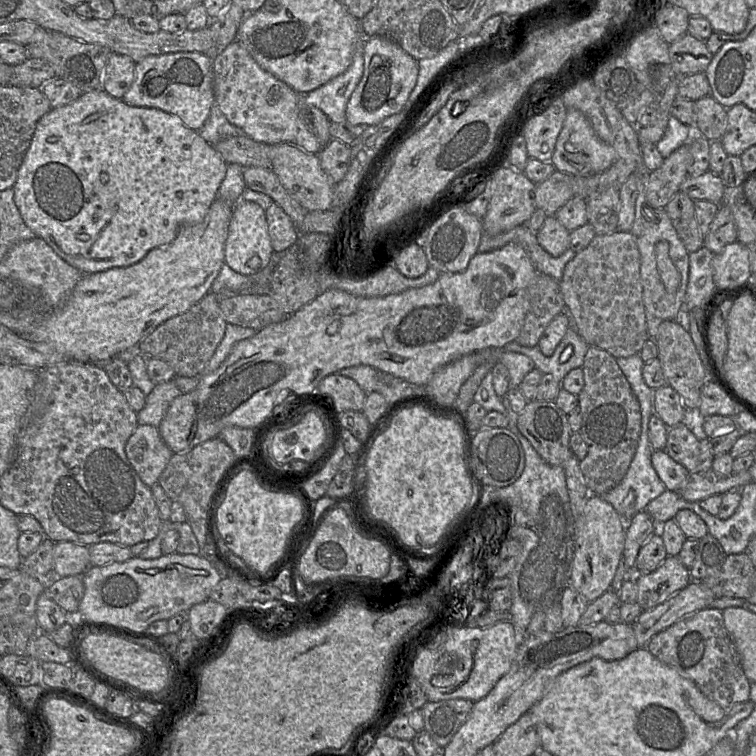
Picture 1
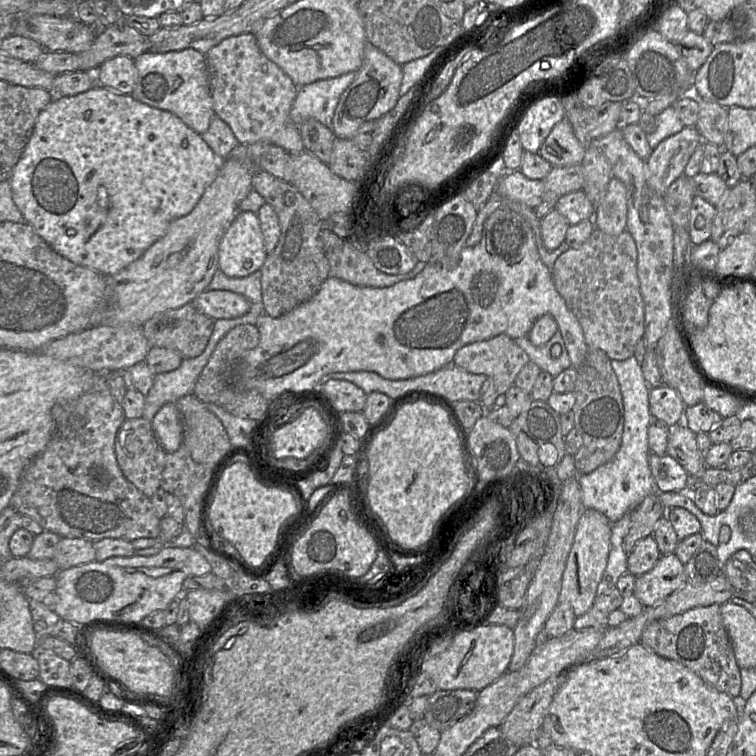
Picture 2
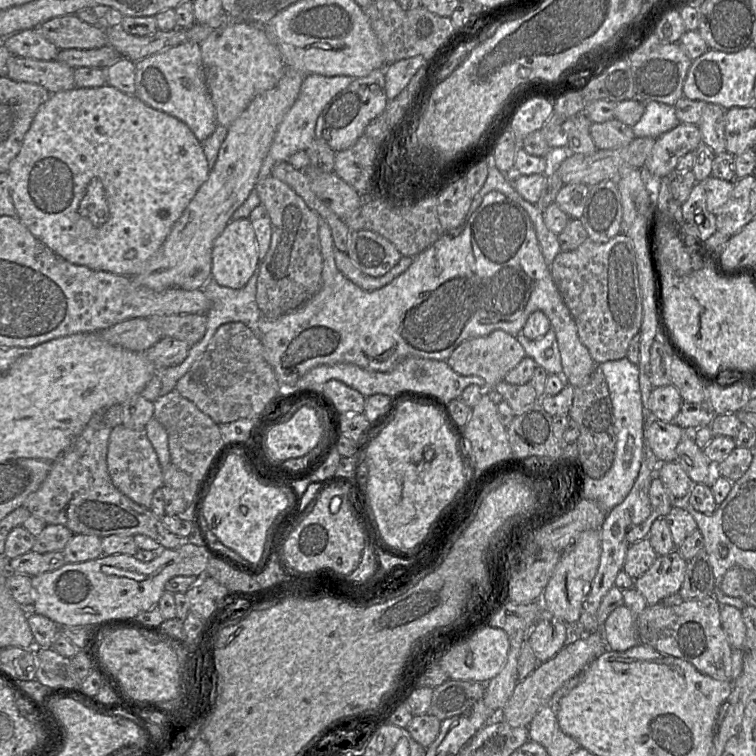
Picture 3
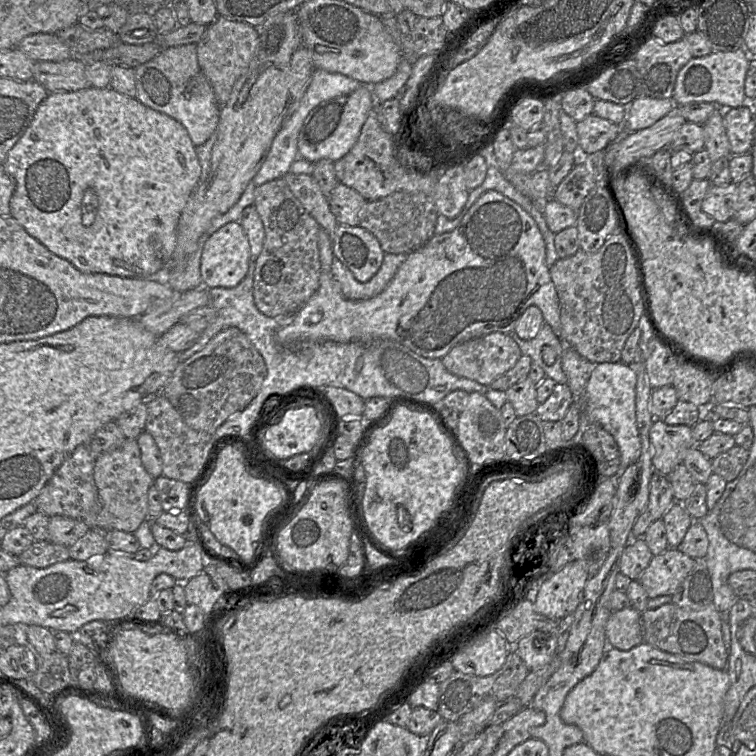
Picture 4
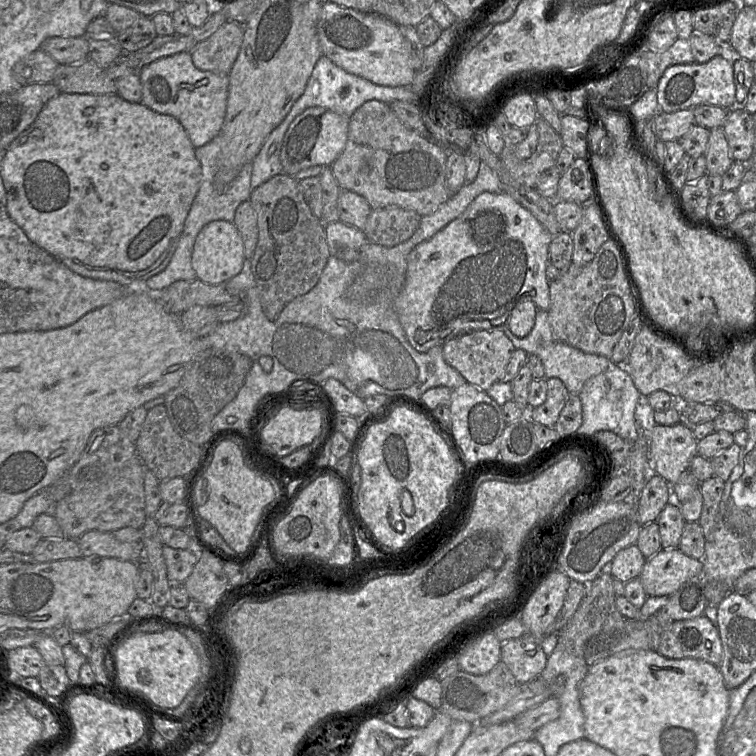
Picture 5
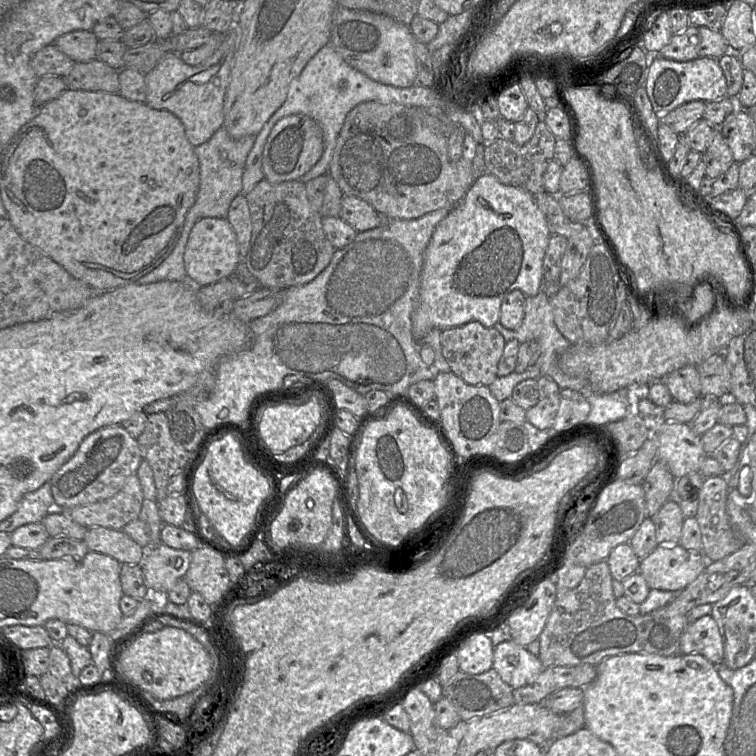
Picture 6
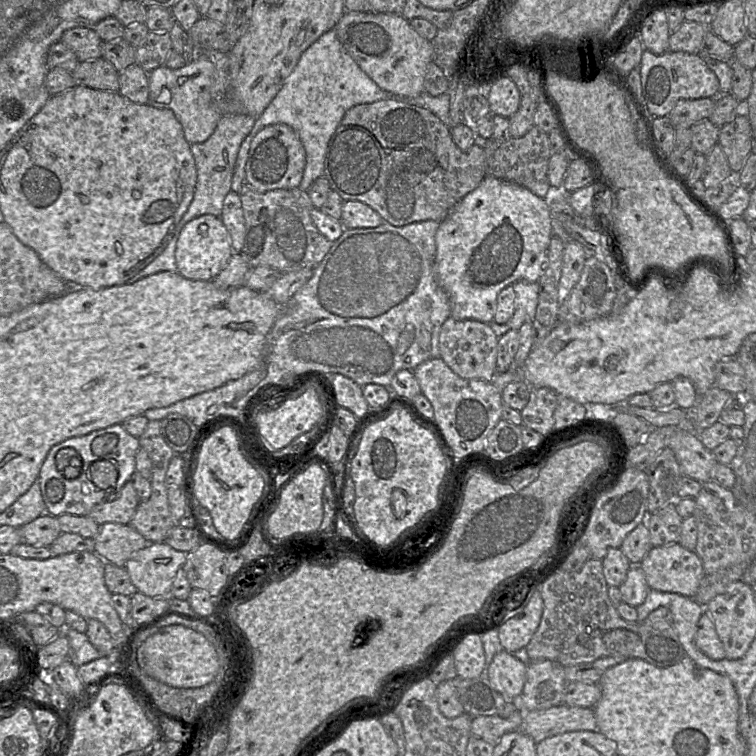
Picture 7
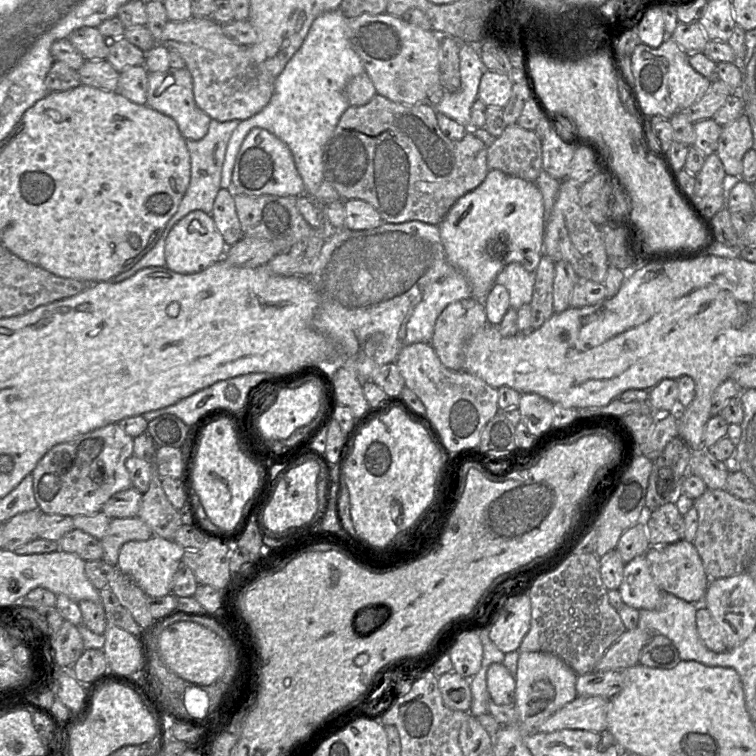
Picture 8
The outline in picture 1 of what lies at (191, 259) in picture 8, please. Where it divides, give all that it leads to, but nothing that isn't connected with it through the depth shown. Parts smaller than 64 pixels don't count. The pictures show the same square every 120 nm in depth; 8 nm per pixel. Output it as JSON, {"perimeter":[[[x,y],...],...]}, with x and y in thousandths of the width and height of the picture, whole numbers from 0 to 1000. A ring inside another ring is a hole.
{"perimeter":[[[317,263],[310,272],[296,325],[296,347],[311,360],[336,364],[349,356],[361,336],[351,278],[337,267]]]}

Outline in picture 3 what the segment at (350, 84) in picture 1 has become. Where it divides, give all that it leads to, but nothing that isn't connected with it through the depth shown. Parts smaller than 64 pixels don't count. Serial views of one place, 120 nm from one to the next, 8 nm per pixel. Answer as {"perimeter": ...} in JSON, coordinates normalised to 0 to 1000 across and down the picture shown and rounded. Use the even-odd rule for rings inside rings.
{"perimeter":[[[406,98],[398,112],[396,126],[370,163],[358,193],[347,216],[341,238],[358,231],[360,222],[368,214],[381,213],[389,222],[402,225],[410,218],[410,209],[403,200],[417,183],[419,157],[434,135],[456,118],[468,103],[463,101],[427,101]]]}

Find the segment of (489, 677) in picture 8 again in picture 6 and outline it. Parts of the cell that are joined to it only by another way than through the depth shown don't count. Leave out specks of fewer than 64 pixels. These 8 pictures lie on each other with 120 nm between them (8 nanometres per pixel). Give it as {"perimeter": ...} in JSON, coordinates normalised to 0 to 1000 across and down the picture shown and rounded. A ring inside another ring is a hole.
{"perimeter":[[[673,847],[653,856],[651,885],[668,903],[683,911],[704,902],[720,881],[713,869]]]}

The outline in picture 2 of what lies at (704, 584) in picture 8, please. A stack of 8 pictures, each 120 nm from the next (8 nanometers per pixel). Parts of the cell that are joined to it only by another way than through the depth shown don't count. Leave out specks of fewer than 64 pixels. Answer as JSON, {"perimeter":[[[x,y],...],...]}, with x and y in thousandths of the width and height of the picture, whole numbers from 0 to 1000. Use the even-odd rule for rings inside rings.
{"perimeter":[[[893,731],[874,734],[865,750],[841,763],[837,786],[852,803],[864,803],[909,769],[906,746]]]}

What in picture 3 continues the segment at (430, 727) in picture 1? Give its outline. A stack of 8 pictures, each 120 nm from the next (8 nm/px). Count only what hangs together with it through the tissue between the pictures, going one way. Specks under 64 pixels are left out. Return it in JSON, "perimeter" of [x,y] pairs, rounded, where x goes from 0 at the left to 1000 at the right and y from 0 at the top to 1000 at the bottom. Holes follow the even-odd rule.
{"perimeter":[[[591,898],[574,910],[567,943],[582,954],[608,946],[639,922],[642,910],[628,901]]]}

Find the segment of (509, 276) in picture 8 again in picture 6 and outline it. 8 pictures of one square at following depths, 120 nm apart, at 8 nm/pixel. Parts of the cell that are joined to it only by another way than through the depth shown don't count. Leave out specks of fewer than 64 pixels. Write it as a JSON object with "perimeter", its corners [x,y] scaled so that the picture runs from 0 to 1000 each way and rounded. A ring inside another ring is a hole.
{"perimeter":[[[717,361],[714,385],[709,392],[696,393],[693,421],[689,431],[681,437],[673,437],[657,426],[652,434],[665,444],[669,452],[679,448],[687,454],[710,450],[716,456],[716,471],[708,483],[713,483],[717,497],[724,497],[733,503],[742,516],[755,515],[767,520],[782,519],[778,517],[778,504],[775,501],[762,501],[761,499],[750,497],[739,488],[737,481],[738,472],[755,458],[755,454],[737,435],[728,402],[728,394],[731,393],[741,381],[741,369],[739,373],[722,373]]]}

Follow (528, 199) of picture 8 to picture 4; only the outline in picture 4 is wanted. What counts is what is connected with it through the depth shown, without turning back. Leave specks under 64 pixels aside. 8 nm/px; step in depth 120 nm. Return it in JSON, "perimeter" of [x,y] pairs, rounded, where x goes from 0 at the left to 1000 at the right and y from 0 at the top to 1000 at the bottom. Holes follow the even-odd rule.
{"perimeter":[[[655,253],[640,254],[622,274],[608,296],[597,307],[574,310],[558,327],[538,337],[538,343],[528,352],[515,376],[500,390],[484,397],[464,397],[458,394],[450,374],[440,365],[438,353],[440,347],[439,316],[423,300],[421,310],[421,328],[423,339],[422,378],[413,393],[389,415],[389,425],[364,439],[364,450],[376,460],[392,459],[393,454],[421,454],[426,451],[443,452],[491,452],[495,448],[517,448],[530,454],[550,468],[563,474],[585,475],[602,456],[640,444],[649,439],[673,440],[680,438],[683,425],[689,415],[702,403],[710,405],[731,439],[741,447],[741,403],[734,377],[728,365],[728,356],[722,351],[722,325],[720,315],[704,286],[679,265]]]}

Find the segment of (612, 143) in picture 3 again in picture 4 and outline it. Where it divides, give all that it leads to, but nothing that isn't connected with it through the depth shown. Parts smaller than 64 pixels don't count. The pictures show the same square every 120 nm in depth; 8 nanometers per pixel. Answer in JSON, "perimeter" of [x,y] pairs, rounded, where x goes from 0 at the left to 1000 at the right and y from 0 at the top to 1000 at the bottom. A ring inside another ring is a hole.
{"perimeter":[[[784,151],[763,161],[762,171],[766,183],[766,205],[780,205],[799,198],[824,179],[821,165]]]}

